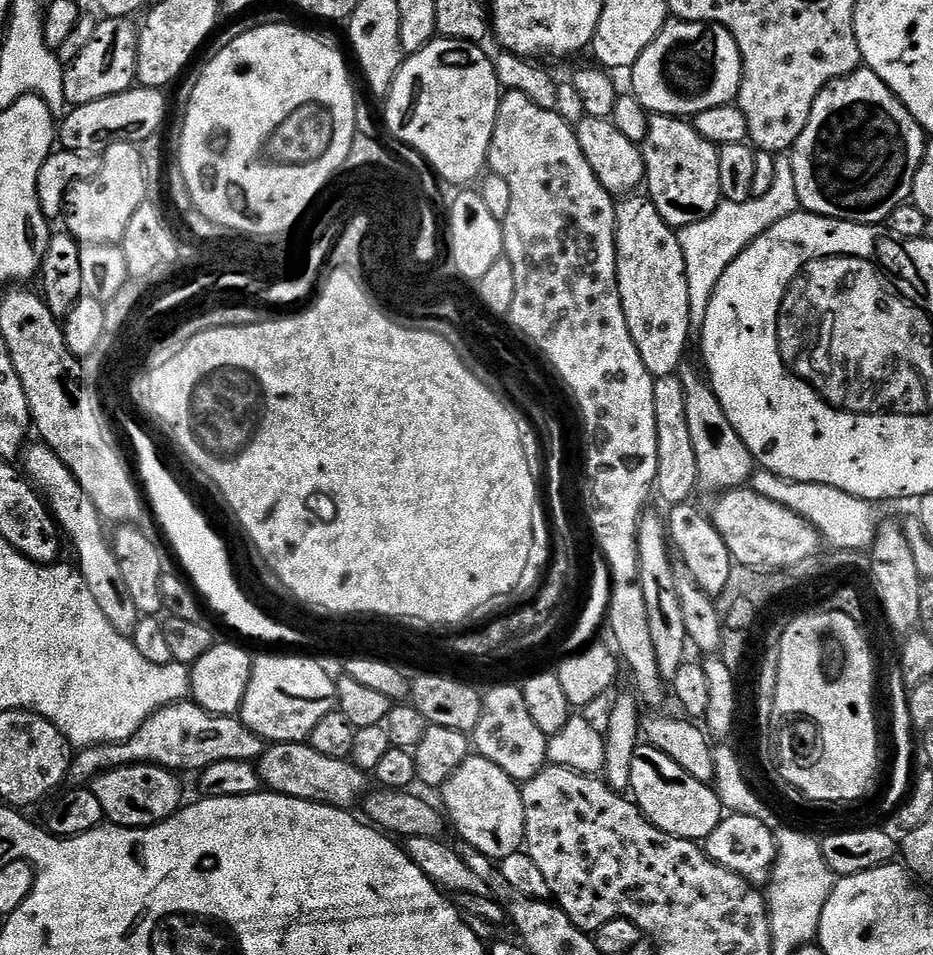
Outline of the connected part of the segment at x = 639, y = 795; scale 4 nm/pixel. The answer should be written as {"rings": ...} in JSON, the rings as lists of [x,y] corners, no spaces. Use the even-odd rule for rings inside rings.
{"rings":[[[647,742],[641,743],[632,755],[630,770],[628,771],[627,787],[632,788],[631,799],[637,808],[654,827],[660,828],[668,836],[676,836],[680,840],[694,840],[703,842],[708,839],[722,819],[722,805],[711,783],[703,784],[697,778],[691,777],[678,763],[667,757],[662,750],[658,750]]]}

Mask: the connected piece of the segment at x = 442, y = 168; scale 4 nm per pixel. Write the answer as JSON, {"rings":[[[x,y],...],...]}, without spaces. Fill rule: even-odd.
{"rings":[[[433,38],[429,44],[422,50],[411,53],[401,63],[398,74],[394,78],[392,83],[392,89],[388,92],[384,104],[384,124],[388,127],[388,132],[396,140],[401,140],[404,144],[409,144],[442,179],[448,184],[460,184],[456,186],[468,186],[471,182],[479,181],[482,173],[485,171],[488,163],[488,151],[490,150],[490,142],[492,141],[492,135],[494,134],[494,122],[496,121],[496,115],[498,114],[498,106],[500,105],[500,97],[502,95],[502,89],[498,78],[496,77],[496,71],[492,65],[490,56],[487,56],[483,52],[481,45],[476,42],[469,42],[466,40],[446,40],[443,38]]]}

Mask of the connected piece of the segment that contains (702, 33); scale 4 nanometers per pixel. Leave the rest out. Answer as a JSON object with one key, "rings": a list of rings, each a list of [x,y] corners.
{"rings":[[[673,19],[632,65],[630,92],[649,114],[694,118],[702,110],[733,103],[742,73],[740,51],[725,28]]]}

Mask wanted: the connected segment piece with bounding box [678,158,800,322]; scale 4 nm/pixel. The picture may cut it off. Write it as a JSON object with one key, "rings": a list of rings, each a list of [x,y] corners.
{"rings":[[[777,159],[771,170],[773,182],[763,196],[752,197],[746,202],[724,200],[706,218],[679,229],[693,321],[703,321],[708,299],[712,297],[714,286],[726,270],[726,266],[730,266],[730,262],[734,262],[734,258],[738,258],[738,254],[742,254],[742,250],[746,250],[746,246],[754,242],[754,238],[758,238],[763,232],[770,230],[770,226],[782,222],[782,218],[800,208],[791,159]]]}

